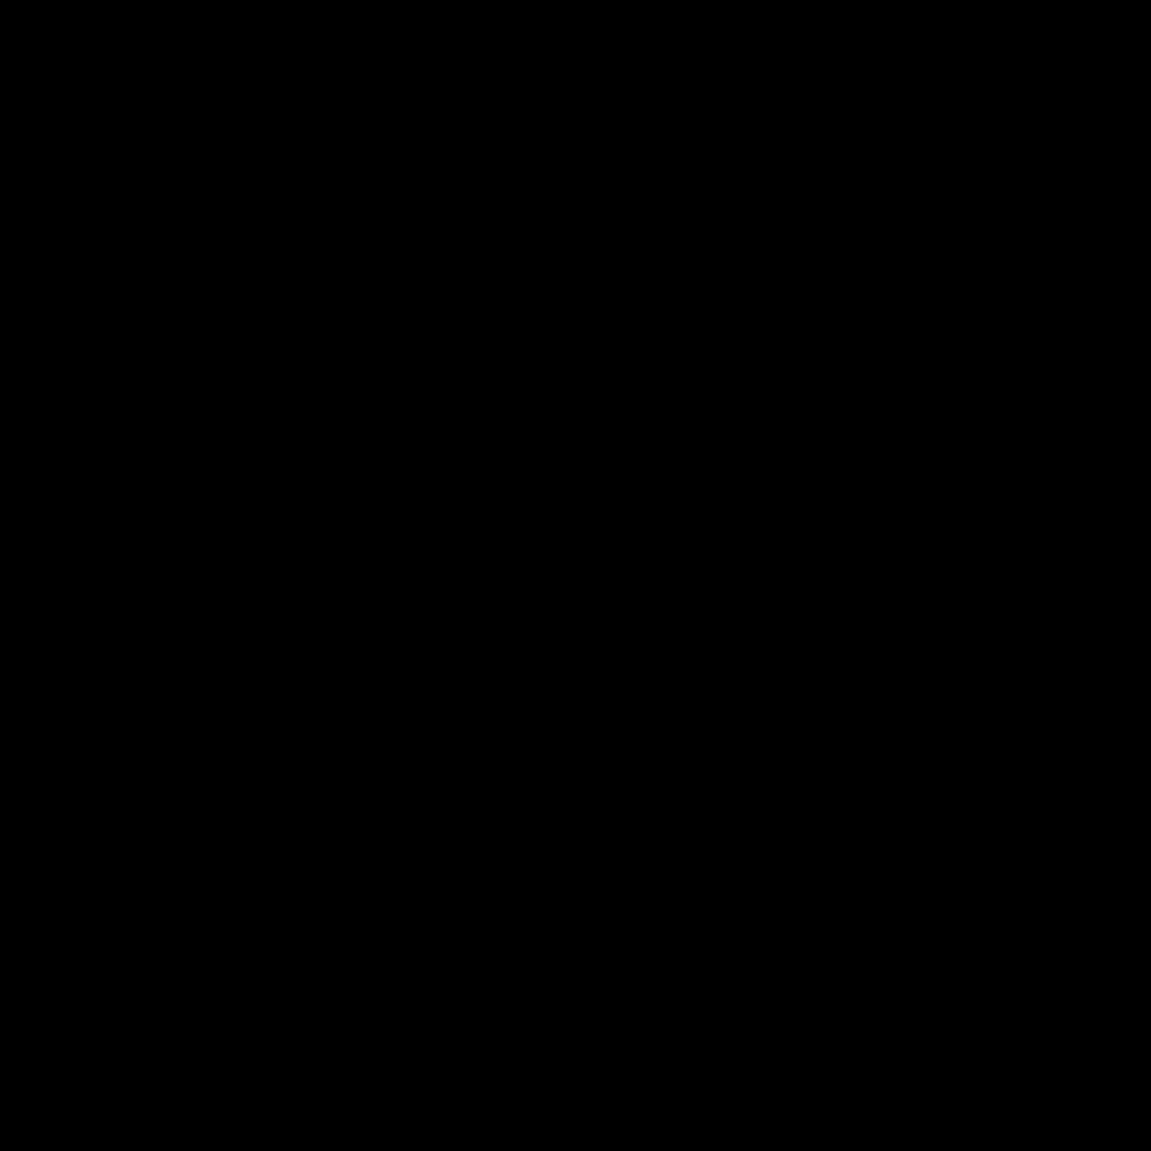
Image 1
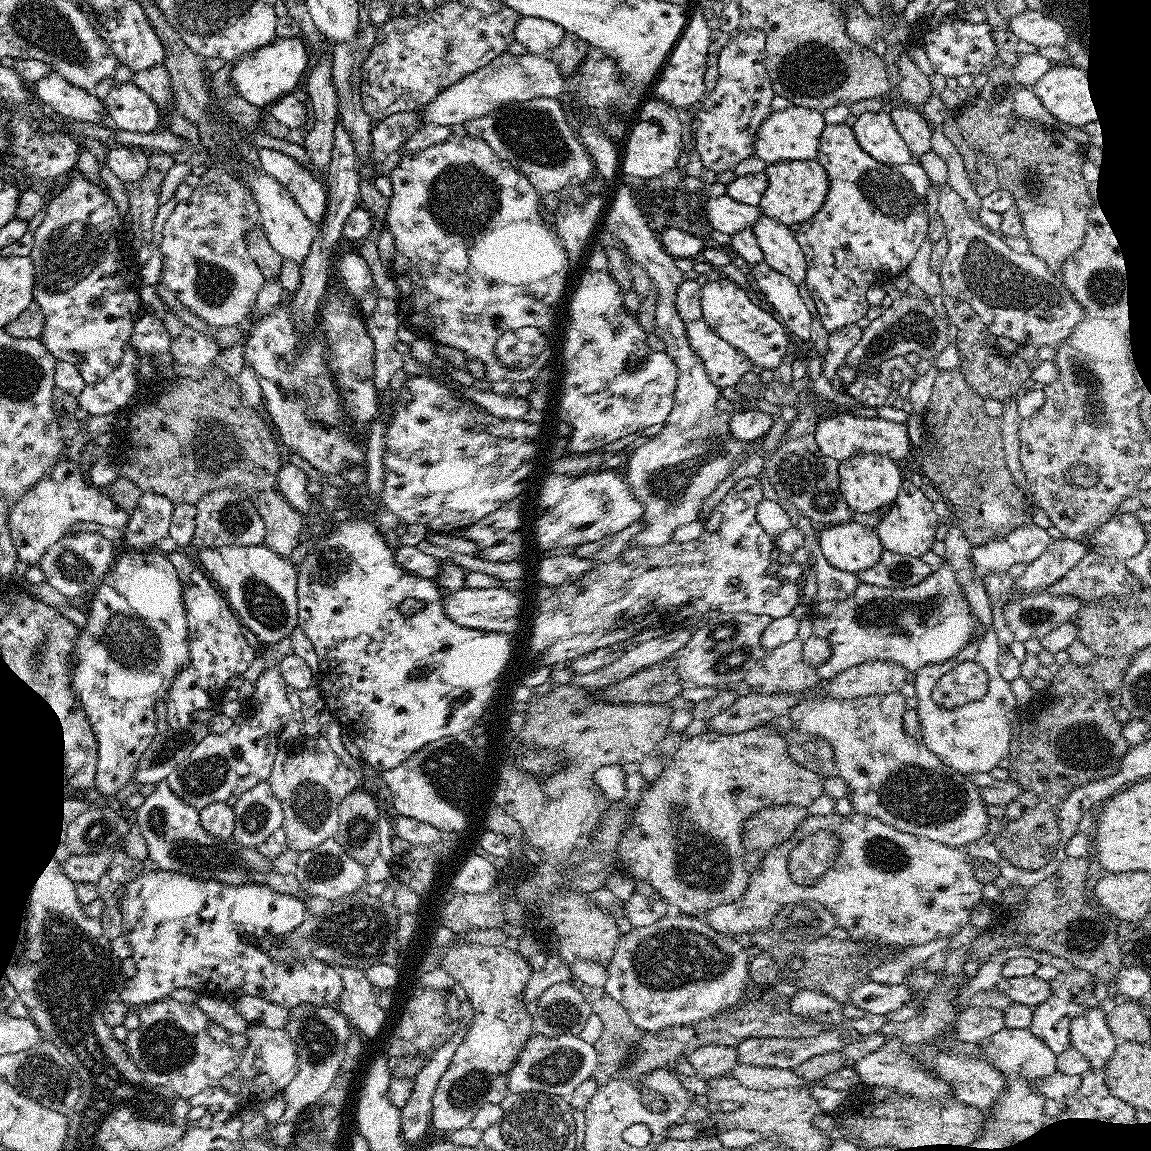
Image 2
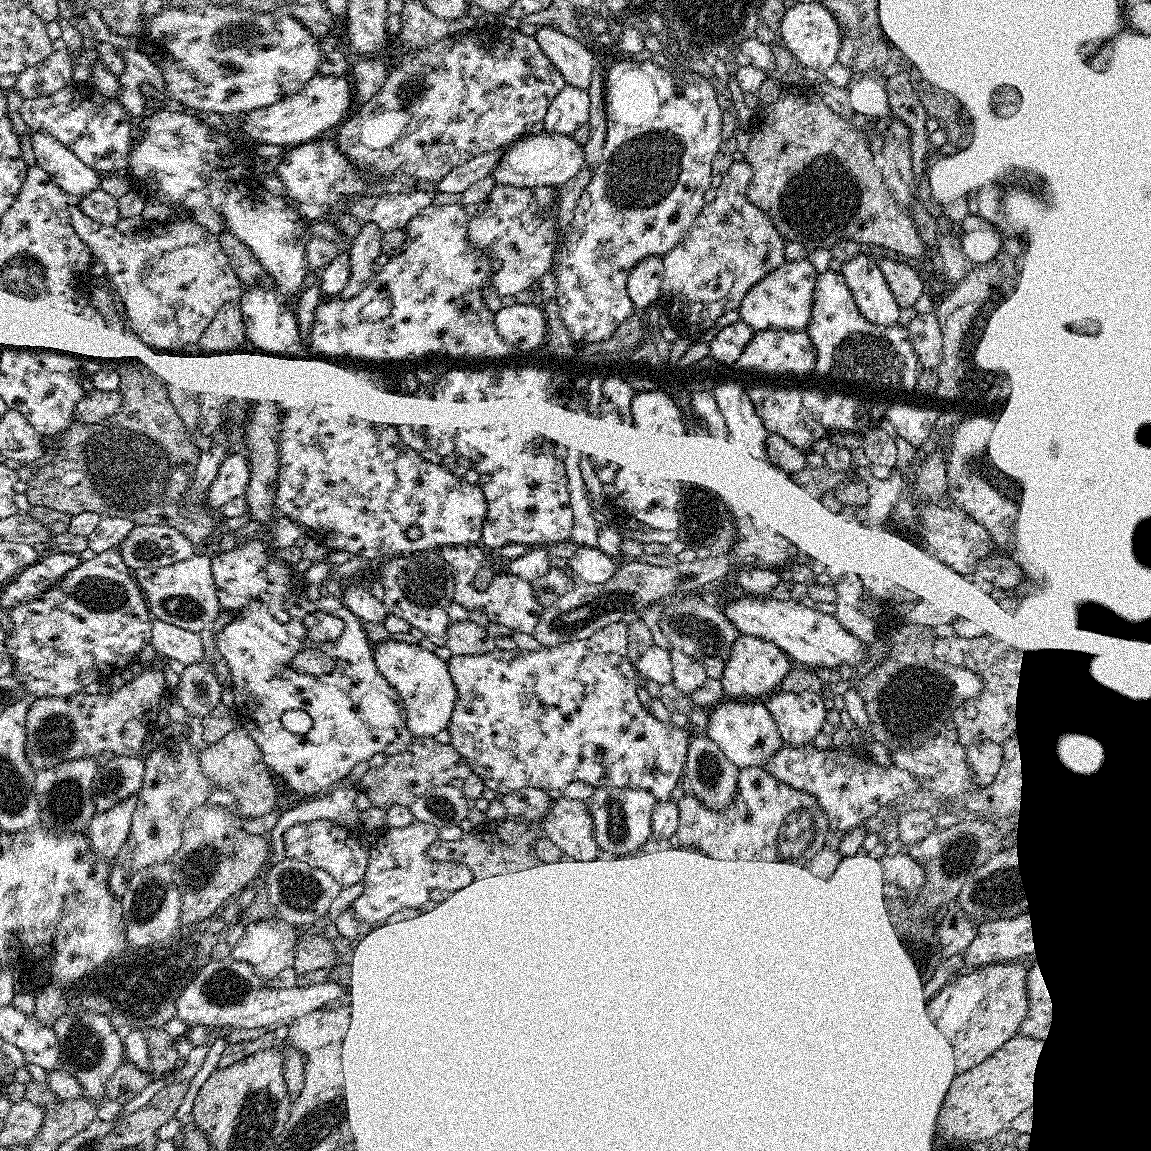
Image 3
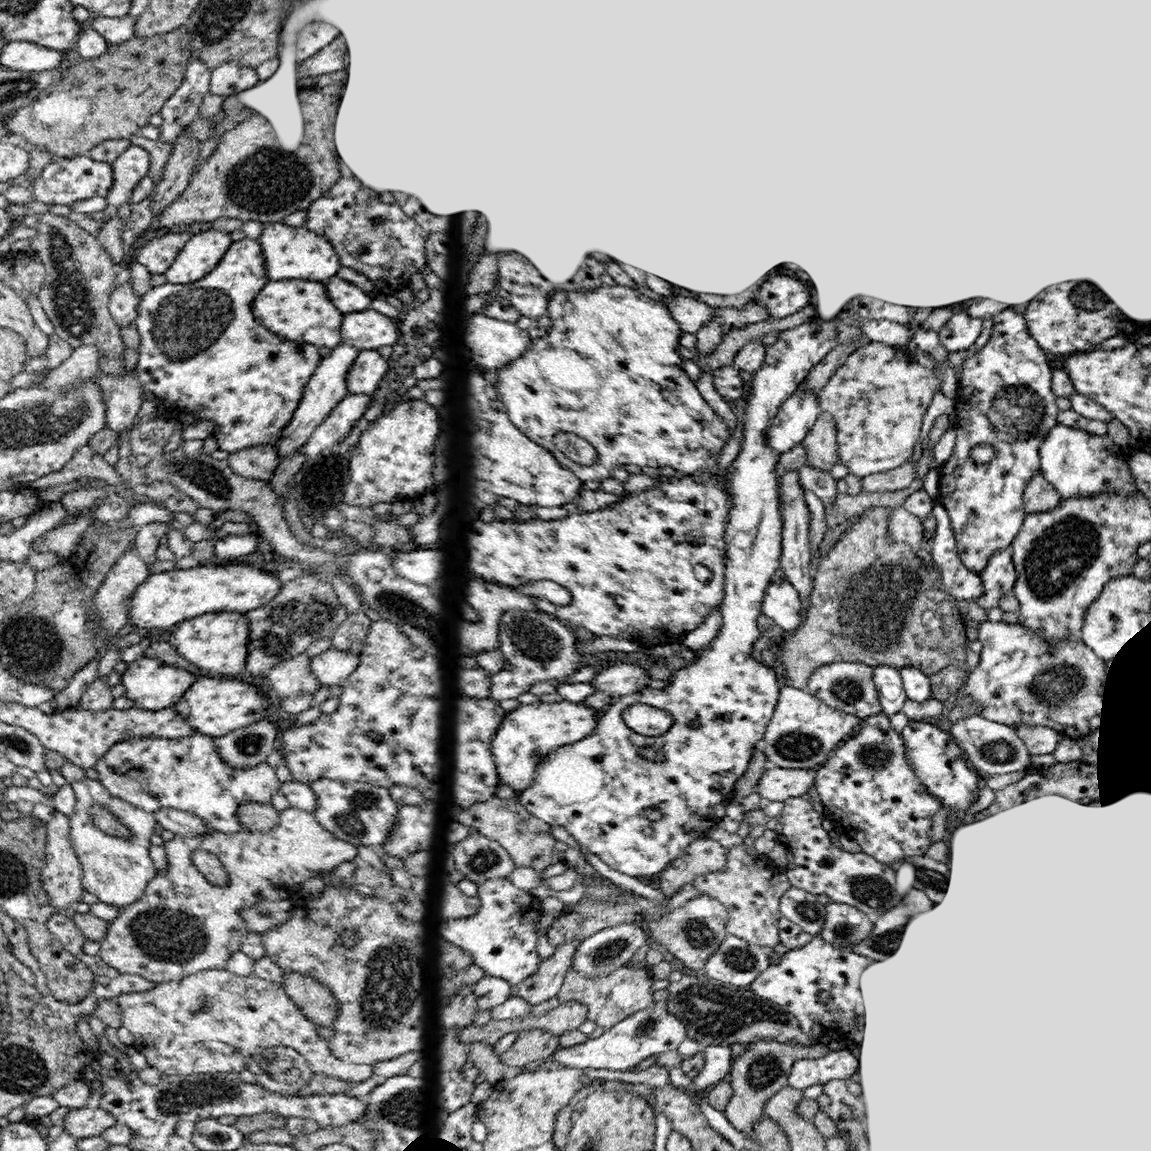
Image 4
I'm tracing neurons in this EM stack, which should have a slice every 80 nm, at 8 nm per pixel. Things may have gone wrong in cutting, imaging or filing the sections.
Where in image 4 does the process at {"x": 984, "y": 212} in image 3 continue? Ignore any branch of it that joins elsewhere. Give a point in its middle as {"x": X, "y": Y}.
{"x": 78, "y": 178}

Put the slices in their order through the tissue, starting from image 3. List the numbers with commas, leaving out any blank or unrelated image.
3, 4, 2

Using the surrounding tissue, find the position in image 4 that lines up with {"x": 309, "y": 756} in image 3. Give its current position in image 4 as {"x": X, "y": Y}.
{"x": 632, "y": 841}

